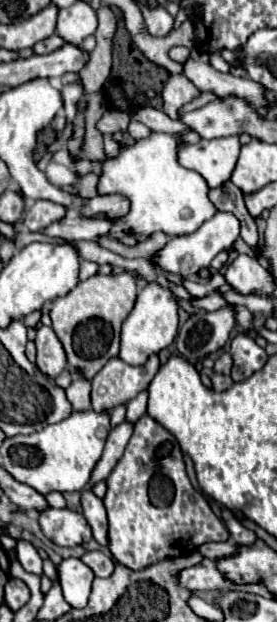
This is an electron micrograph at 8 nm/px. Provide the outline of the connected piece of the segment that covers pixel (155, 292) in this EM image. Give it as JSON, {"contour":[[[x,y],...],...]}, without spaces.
{"contour":[[[149,283],[137,293],[139,301],[135,301],[133,311],[125,319],[121,327],[121,349],[119,357],[129,365],[143,365],[151,355],[157,355],[161,349],[169,347],[177,335],[177,303],[173,293],[159,283]]]}

